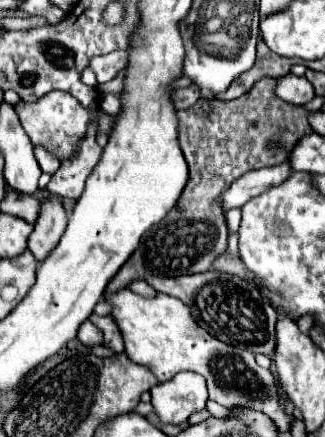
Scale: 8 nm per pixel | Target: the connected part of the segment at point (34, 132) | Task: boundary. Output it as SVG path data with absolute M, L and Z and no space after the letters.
M54 90L54 92L48 92L46 96L42 96L38 102L34 104L26 104L22 102L18 108L16 108L16 114L20 118L20 124L22 128L26 130L28 138L32 140L32 144L42 144L46 146L56 158L64 158L64 156L70 156L74 152L74 144L84 138L86 134L86 126L92 118L98 118L100 120L100 132L106 132L110 134L112 132L112 126L114 126L114 118L102 114L102 112L90 112L86 108L80 106L80 102L70 96L68 92L62 92L62 90Z

